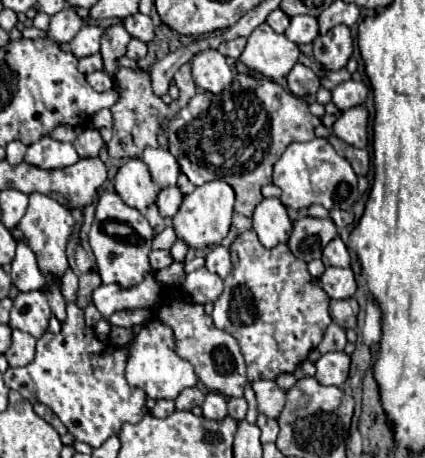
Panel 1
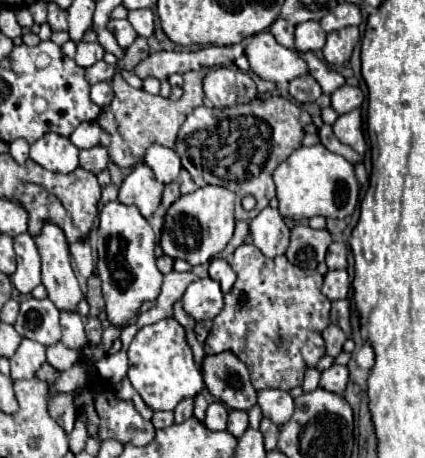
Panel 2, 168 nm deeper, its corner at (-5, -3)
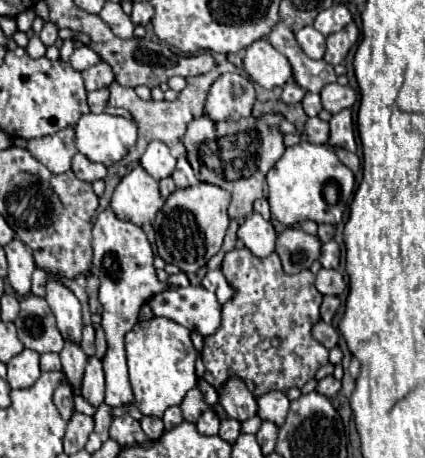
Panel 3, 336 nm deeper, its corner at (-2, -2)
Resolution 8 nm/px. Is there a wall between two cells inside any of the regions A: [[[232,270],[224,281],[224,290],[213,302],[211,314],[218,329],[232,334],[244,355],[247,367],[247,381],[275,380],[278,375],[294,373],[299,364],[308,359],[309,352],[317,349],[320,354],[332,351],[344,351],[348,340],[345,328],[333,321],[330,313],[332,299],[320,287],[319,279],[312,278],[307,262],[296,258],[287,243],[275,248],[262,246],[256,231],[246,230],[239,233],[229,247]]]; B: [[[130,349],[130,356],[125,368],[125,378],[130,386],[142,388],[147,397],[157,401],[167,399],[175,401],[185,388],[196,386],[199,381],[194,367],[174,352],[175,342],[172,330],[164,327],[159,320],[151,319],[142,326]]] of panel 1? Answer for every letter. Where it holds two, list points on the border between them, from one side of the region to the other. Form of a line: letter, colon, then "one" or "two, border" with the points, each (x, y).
A: two, border (332, 320), (325, 329), (322, 339), (316, 346), (317, 348)
B: one

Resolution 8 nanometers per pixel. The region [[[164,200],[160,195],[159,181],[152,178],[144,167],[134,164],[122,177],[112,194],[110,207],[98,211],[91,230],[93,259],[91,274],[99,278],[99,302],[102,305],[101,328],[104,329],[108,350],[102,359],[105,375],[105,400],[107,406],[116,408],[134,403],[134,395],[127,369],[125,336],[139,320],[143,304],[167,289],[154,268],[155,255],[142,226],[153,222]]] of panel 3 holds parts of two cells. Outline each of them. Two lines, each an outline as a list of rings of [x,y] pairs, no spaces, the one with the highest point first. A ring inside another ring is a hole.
[[[134,164],[116,185],[110,203],[120,220],[130,220],[140,227],[153,222],[162,205],[164,200],[160,195],[159,181],[139,164]]]
[[[111,207],[98,211],[91,230],[93,259],[91,274],[99,278],[99,302],[102,305],[101,328],[104,329],[108,350],[102,359],[105,375],[105,400],[107,406],[116,408],[134,403],[134,395],[127,369],[125,336],[139,320],[143,304],[167,289],[154,268],[155,255],[142,227],[120,220]]]

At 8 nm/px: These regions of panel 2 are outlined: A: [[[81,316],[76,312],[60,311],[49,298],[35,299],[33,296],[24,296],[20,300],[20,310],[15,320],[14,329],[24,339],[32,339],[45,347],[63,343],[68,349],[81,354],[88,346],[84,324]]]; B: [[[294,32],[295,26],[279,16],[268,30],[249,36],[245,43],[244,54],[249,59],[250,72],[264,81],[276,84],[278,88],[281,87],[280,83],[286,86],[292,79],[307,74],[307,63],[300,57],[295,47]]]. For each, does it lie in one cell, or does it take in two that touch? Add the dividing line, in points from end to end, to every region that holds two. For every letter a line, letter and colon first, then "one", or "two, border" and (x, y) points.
A: two, border (60, 312), (61, 327), (61, 341)
B: two, border (268, 29), (282, 46), (296, 50)

